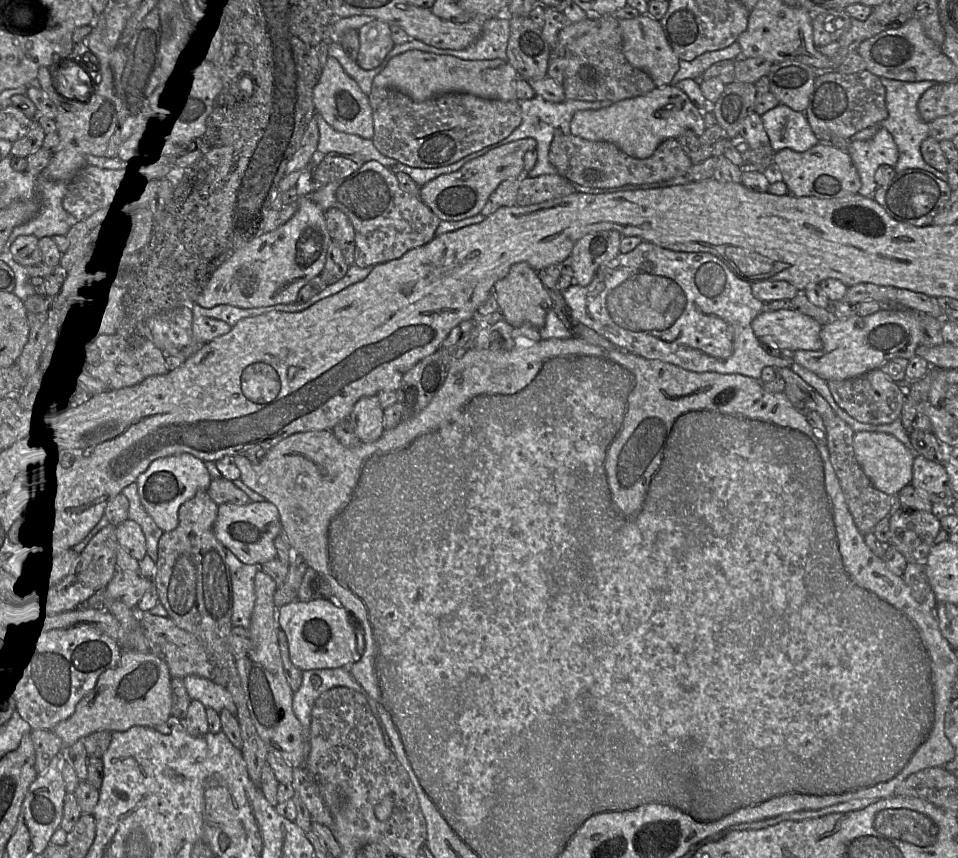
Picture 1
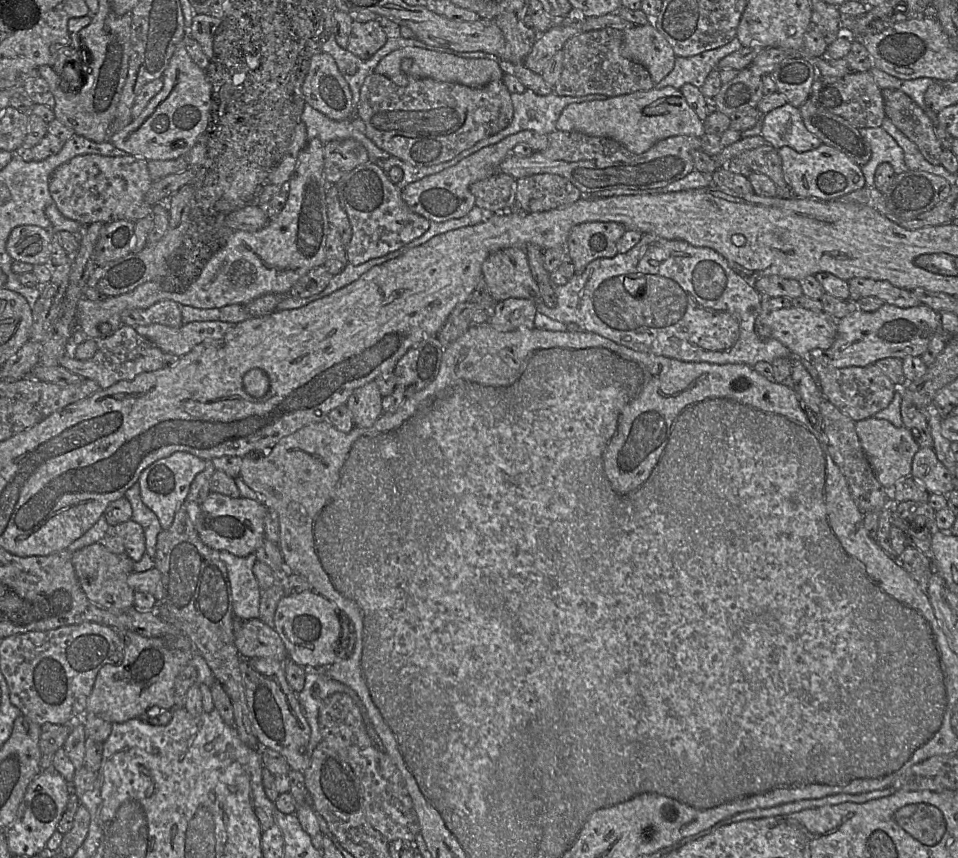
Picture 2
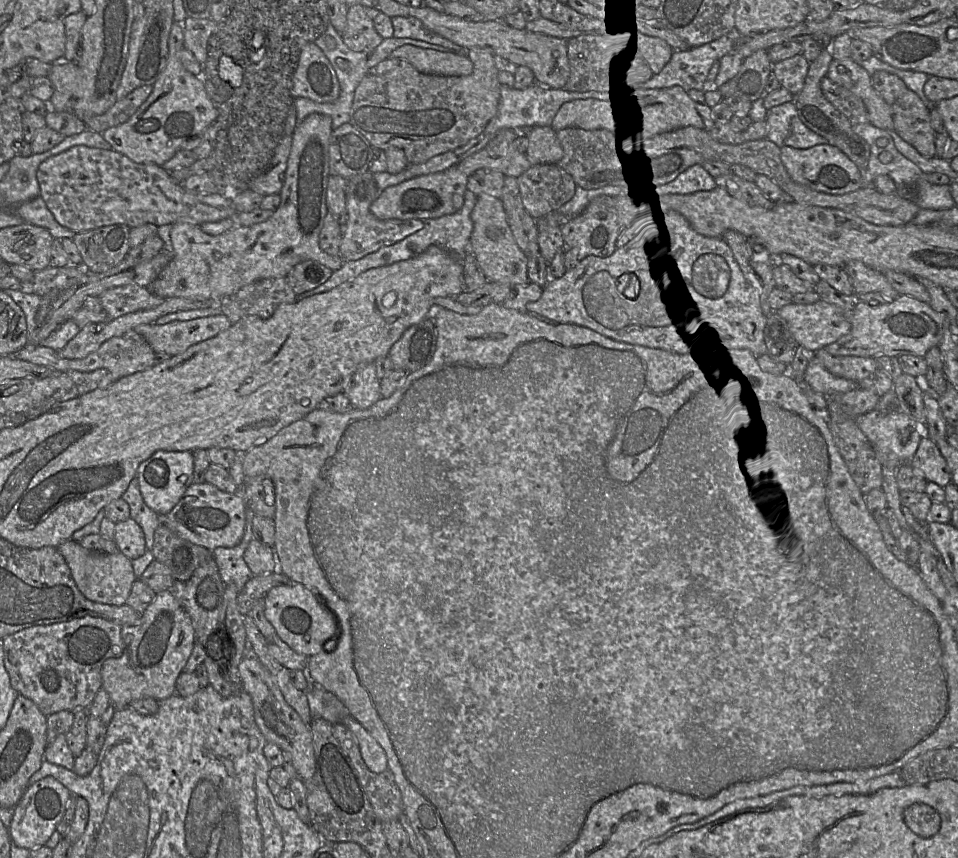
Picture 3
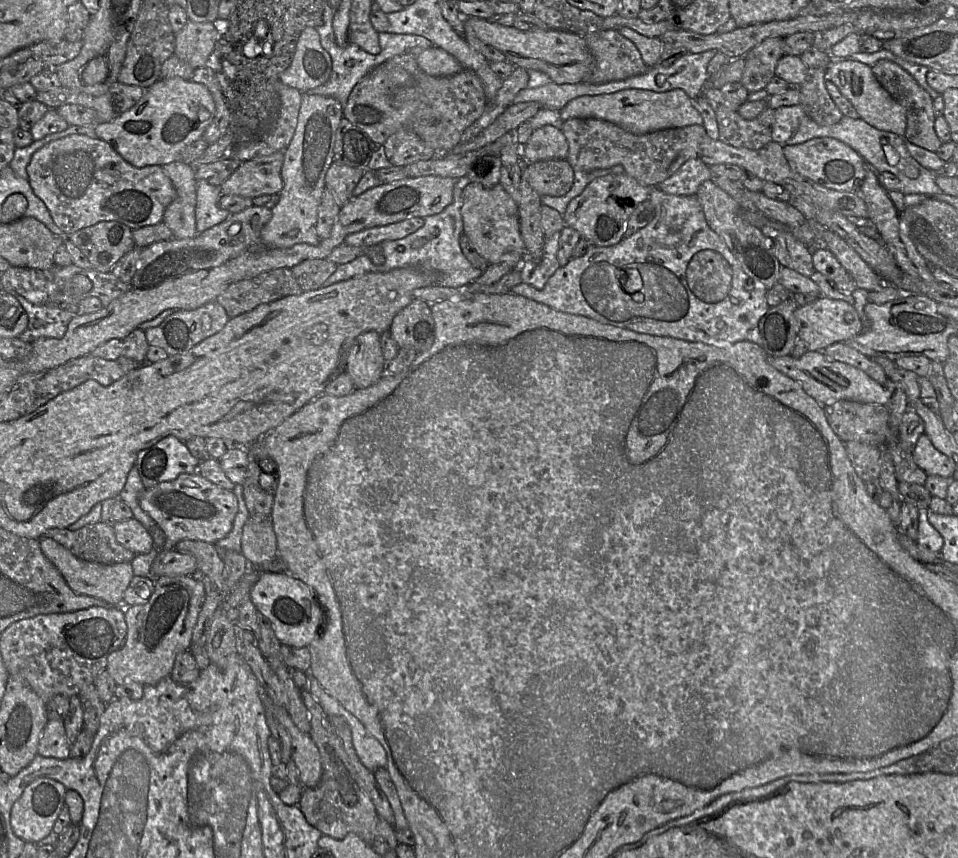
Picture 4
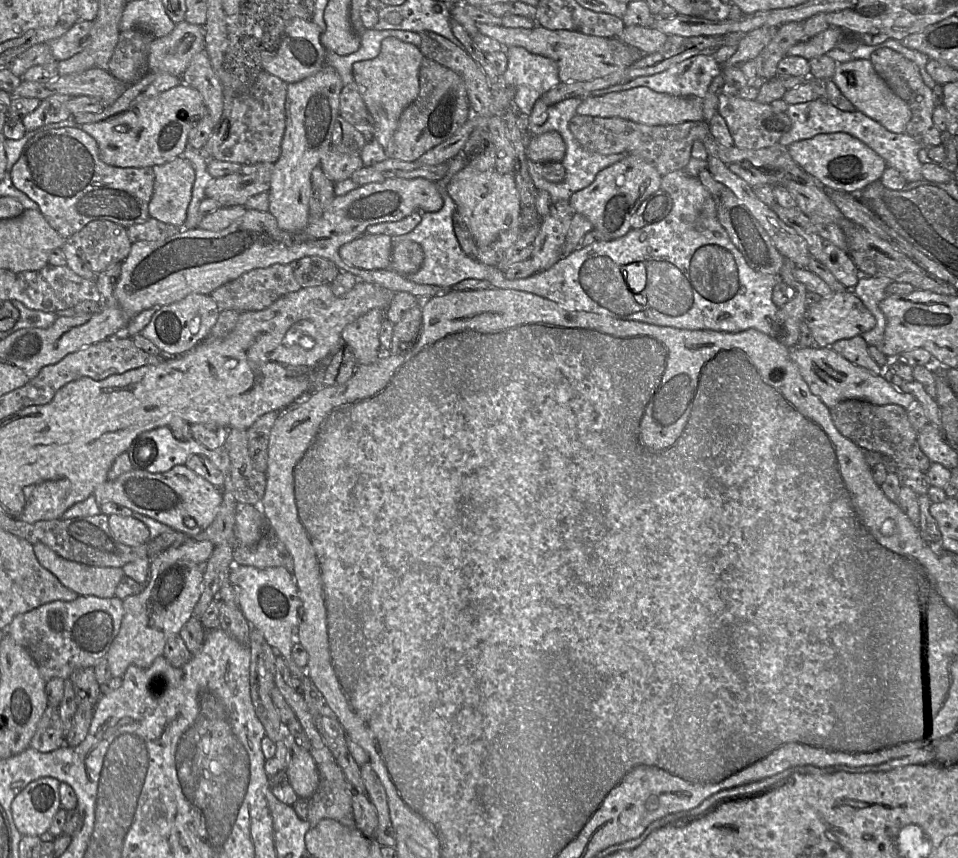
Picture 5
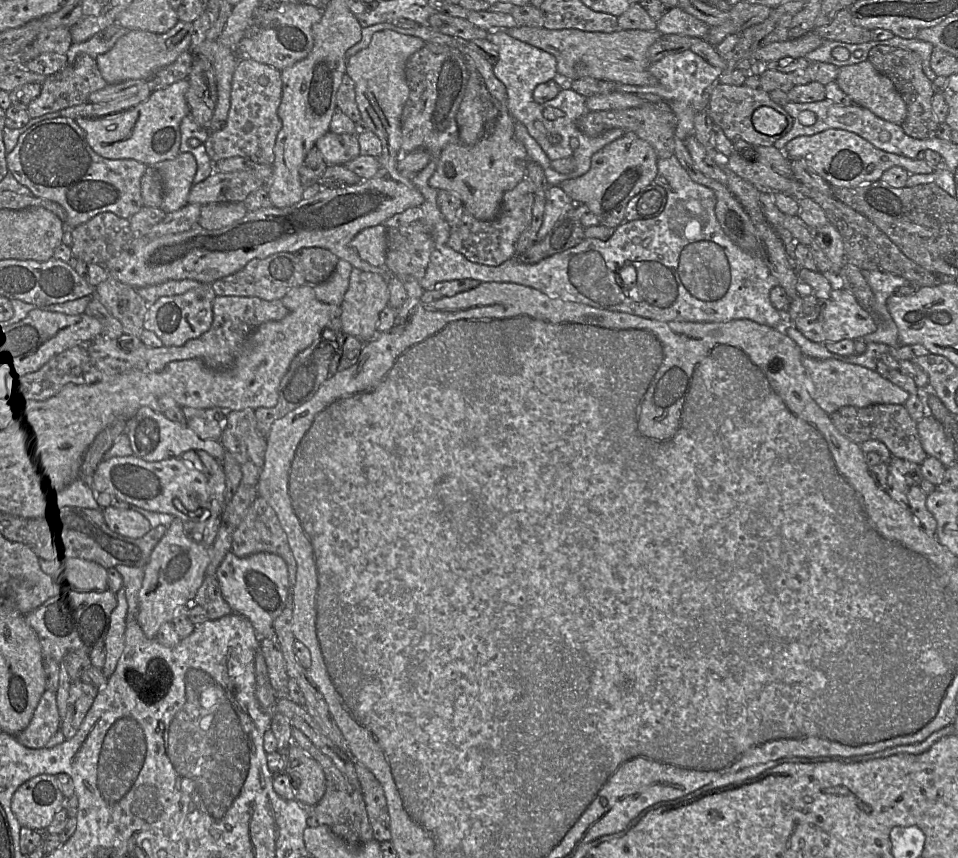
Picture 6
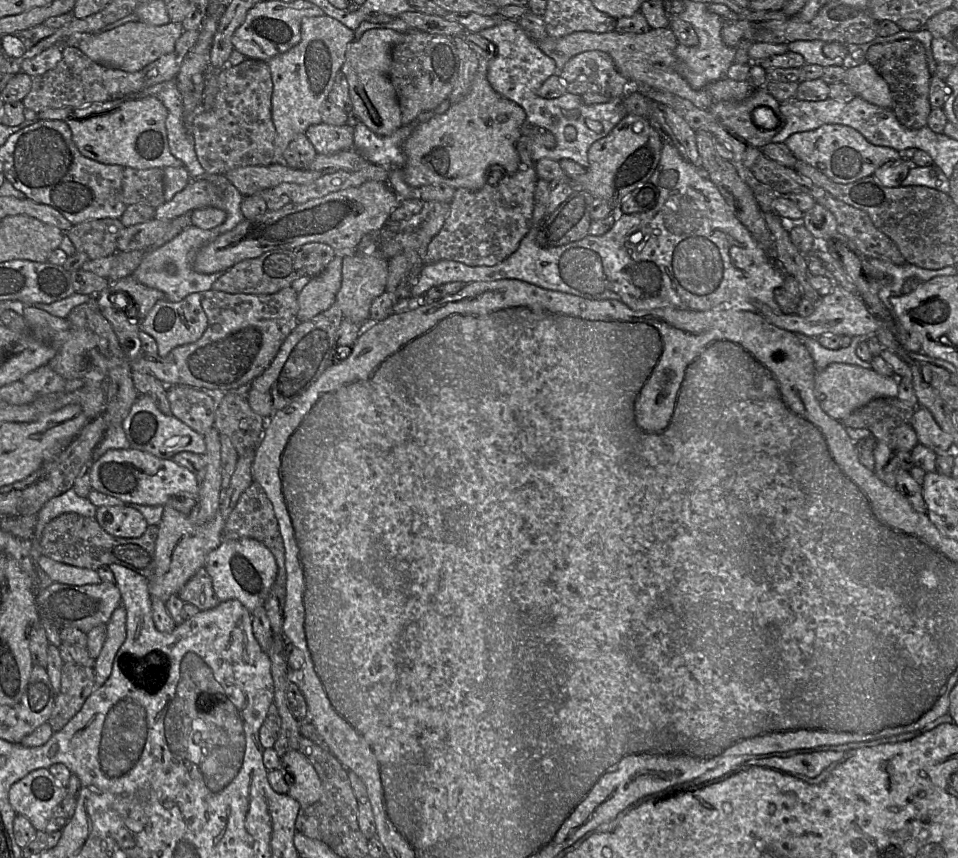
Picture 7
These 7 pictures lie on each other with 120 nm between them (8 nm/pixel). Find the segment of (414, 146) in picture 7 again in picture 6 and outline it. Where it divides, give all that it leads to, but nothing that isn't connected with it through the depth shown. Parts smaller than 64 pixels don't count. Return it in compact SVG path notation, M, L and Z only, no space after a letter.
M499 103L499 114L493 127L481 140L474 145L450 143L436 155L436 168L429 186L457 196L464 209L478 220L495 219L504 193L526 178L530 161L524 145L515 136L515 123L508 108Z

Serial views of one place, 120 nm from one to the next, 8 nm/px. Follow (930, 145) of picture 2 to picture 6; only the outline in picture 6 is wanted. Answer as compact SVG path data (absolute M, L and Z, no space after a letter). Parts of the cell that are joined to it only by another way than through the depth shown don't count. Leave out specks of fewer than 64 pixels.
M877 45L869 51L868 61L883 75L887 76L902 96L907 106L907 115L901 126L904 132L917 139L936 136L938 120L932 109L933 82L923 71L920 55L910 49L889 45Z

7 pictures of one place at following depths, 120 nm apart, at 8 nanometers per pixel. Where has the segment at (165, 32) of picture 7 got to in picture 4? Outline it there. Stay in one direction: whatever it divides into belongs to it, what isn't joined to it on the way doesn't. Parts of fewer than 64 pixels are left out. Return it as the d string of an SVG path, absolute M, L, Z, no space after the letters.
M188 20L186 25L175 34L174 55L188 63L193 69L206 66L209 55L219 39L219 32L211 22L193 22Z

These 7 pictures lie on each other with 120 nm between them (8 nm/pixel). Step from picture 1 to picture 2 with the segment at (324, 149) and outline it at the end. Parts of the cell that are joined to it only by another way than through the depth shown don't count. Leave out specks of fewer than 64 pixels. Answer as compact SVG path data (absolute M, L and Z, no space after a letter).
M305 103L303 112L301 114L301 122L305 124L308 141L313 138L318 138L324 145L332 140L351 138L360 142L367 150L370 160L384 160L390 155L377 147L364 133L361 133L353 125L353 116L351 119L336 121L328 118L318 110L314 109L308 103Z

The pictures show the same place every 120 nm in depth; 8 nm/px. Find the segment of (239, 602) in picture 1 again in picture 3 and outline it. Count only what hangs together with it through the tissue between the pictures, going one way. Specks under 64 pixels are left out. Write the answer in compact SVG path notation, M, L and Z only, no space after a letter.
M246 505L245 532L240 543L234 547L217 547L212 552L225 586L236 590L237 594L254 576L244 560L244 552L253 539L252 518L255 515Z

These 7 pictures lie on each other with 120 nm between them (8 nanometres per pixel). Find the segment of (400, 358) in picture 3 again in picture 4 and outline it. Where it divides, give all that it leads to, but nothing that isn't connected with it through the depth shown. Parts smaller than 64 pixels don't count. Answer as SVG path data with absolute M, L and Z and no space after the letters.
M413 299L393 318L389 332L398 348L411 348L417 353L434 343L434 321L428 303Z

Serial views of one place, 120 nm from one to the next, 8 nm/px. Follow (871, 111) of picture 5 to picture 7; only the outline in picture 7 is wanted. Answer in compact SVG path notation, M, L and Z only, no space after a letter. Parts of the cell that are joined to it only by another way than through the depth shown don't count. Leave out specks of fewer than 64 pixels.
M868 62L846 70L844 83L856 96L877 106L891 109L892 95L889 86Z

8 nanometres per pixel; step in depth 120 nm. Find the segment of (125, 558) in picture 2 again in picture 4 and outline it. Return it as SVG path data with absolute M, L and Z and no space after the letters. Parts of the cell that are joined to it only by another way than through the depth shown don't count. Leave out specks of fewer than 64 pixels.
M42 537L39 545L43 554L59 570L67 585L77 594L83 594L101 599L109 605L123 605L123 596L134 576L132 565L127 562L116 564L100 564L82 560L72 554L55 540Z

